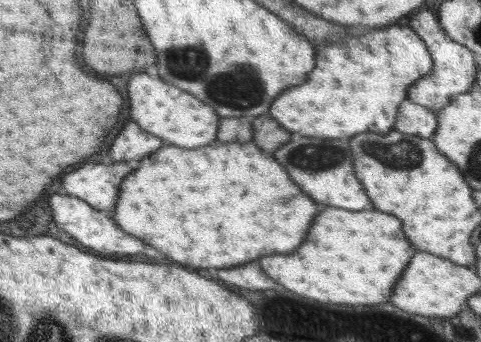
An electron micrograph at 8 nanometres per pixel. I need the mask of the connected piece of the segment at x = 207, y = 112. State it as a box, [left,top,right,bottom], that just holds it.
[127,74,221,149]

